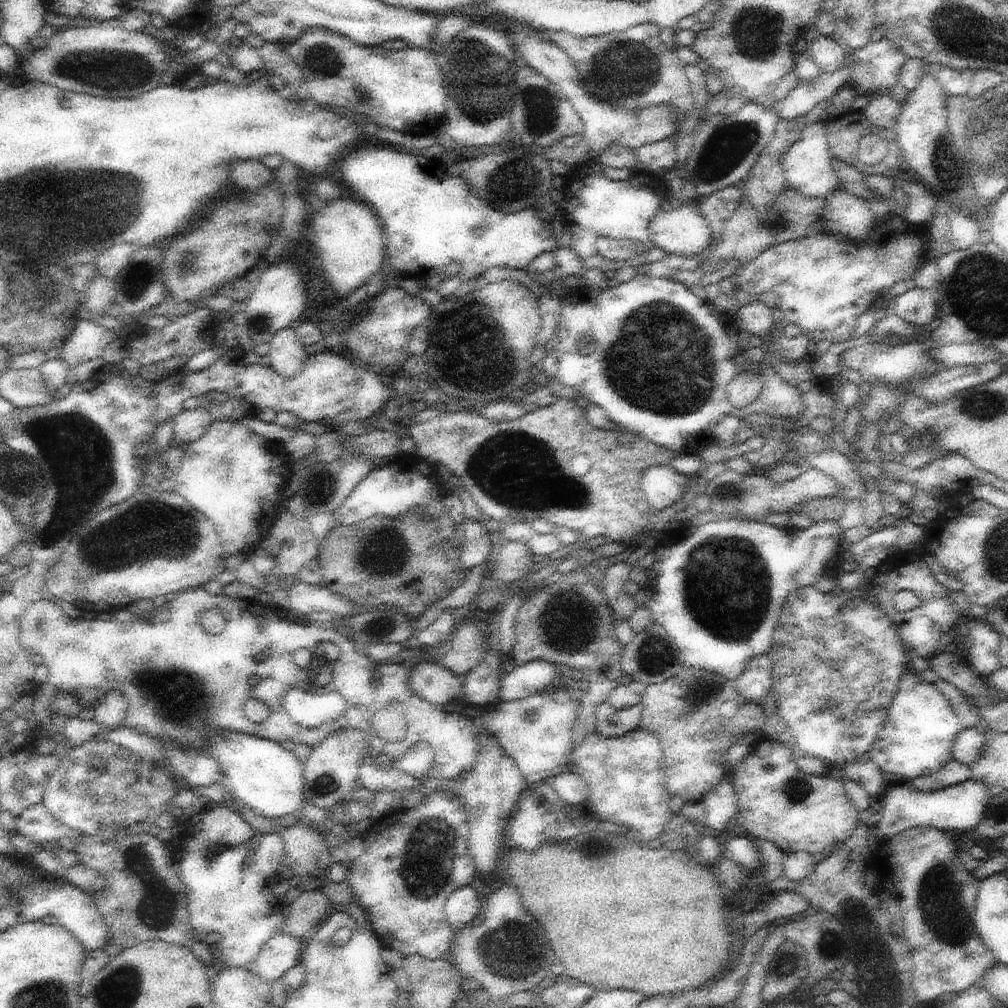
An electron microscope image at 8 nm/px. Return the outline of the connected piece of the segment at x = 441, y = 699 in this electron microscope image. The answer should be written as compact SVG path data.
M423 660L411 670L415 693L435 705L445 705L463 696L464 678L433 660Z

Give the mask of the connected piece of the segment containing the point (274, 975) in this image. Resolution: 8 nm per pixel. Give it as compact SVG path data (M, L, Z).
M278 933L260 951L257 958L257 972L273 985L294 966L302 963L305 941L288 933Z

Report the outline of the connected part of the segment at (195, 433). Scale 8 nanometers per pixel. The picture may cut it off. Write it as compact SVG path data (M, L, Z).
M201 406L188 410L184 409L174 420L172 446L184 447L191 442L196 442L202 438L213 418Z

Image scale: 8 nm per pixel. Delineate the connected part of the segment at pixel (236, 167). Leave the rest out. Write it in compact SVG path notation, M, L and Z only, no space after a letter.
M236 160L232 162L230 172L232 180L238 184L236 187L242 191L260 190L274 178L272 170L256 160Z

